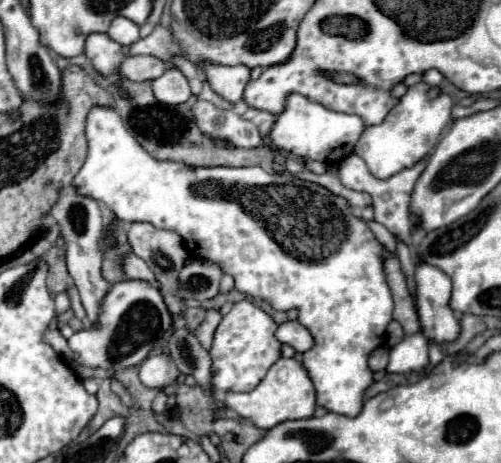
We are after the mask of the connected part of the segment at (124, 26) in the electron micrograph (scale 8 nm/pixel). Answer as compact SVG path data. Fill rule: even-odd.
M115 17L115 21L111 21L107 29L107 35L119 45L133 45L139 39L139 25L135 25L127 17Z

